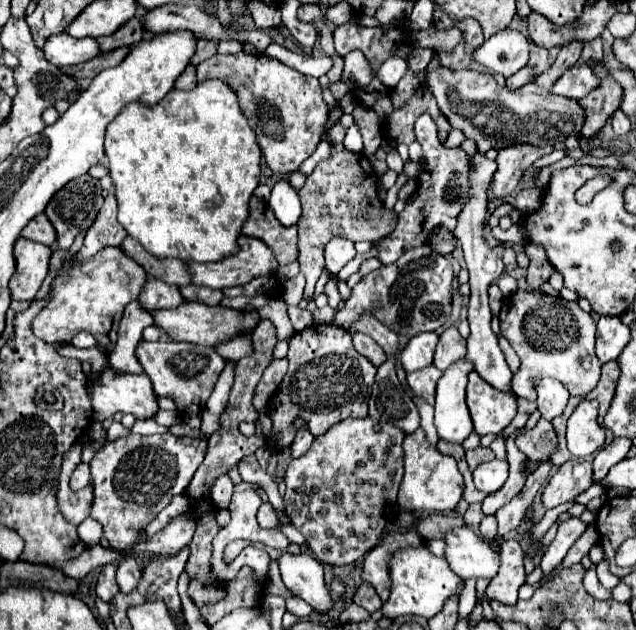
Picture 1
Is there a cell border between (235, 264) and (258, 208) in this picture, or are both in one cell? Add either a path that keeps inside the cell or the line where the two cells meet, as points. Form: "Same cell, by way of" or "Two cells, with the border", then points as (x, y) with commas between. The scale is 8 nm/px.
Two cells, with the border (242, 234), (264, 241), (276, 254), (279, 267)

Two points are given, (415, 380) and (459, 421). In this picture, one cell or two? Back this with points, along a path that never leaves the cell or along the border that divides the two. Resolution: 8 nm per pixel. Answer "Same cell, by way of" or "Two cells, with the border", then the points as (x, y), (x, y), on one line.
Two cells, with the border (435, 406), (436, 387), (438, 386), (438, 381), (442, 378), (443, 372)

